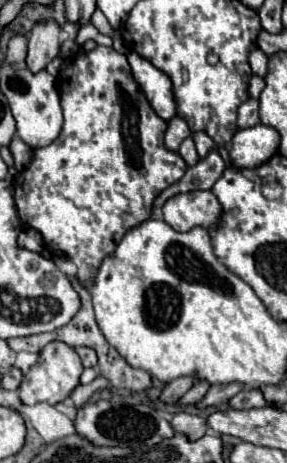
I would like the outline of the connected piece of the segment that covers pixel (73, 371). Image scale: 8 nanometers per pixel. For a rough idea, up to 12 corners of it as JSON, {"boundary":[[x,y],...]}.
{"boundary":[[61,341],[43,347],[23,377],[21,401],[65,401],[83,365]]}

